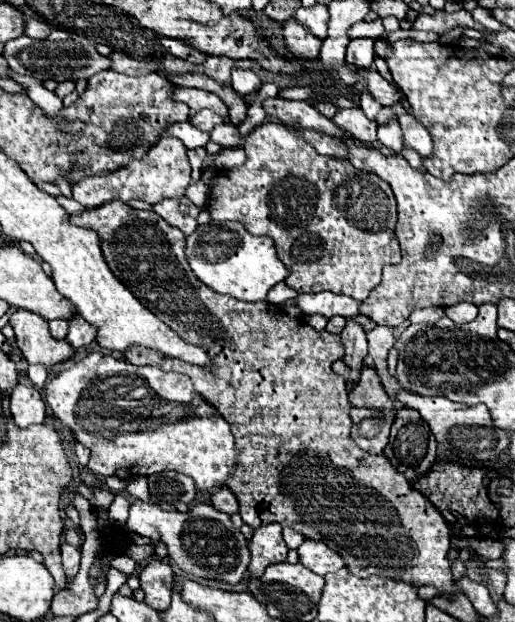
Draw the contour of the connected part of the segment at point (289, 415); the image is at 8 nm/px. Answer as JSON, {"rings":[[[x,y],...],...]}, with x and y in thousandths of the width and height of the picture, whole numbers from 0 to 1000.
{"rings":[[[216,323],[192,336],[169,336],[153,346],[138,349],[138,359],[150,365],[165,365],[165,368],[181,368],[192,375],[196,381],[196,400],[204,410],[204,420],[212,426],[212,432],[223,439],[223,445],[231,452],[243,455],[243,461],[278,487],[278,494],[285,494],[293,503],[301,503],[317,519],[324,519],[355,548],[386,555],[402,564],[402,571],[410,574],[410,580],[417,580],[417,600],[402,600],[402,593],[386,593],[375,587],[363,587],[355,580],[332,580],[324,574],[309,574],[309,568],[301,564],[285,564],[285,561],[247,561],[247,568],[239,568],[239,577],[258,584],[258,587],[297,587],[297,590],[313,590],[320,596],[344,596],[344,600],[359,600],[363,606],[371,606],[379,629],[398,638],[398,645],[406,645],[425,667],[433,667],[433,674],[449,683],[452,703],[456,703],[456,719],[460,719],[460,744],[452,751],[449,767],[437,773],[437,783],[449,786],[449,793],[456,793],[456,786],[480,786],[480,844],[499,850],[507,844],[518,841],[542,841],[546,847],[561,844],[569,850],[577,850],[581,857],[588,857],[592,867],[608,867],[608,870],[627,870],[635,879],[650,883],[674,905],[674,915],[693,924],[693,928],[717,928],[717,924],[744,924],[744,928],[759,928],[771,934],[786,934],[786,937],[806,937],[810,944],[817,941],[845,941],[852,947],[852,957],[872,957],[883,950],[883,937],[880,937],[880,924],[876,924],[876,908],[868,899],[868,886],[876,876],[876,850],[864,841],[864,834],[856,831],[856,825],[829,805],[829,799],[821,799],[814,789],[806,789],[794,773],[786,770],[783,760],[775,760],[748,732],[724,732],[713,728],[705,722],[697,722],[697,715],[685,712],[678,693],[682,693],[682,670],[678,670],[678,641],[674,641],[674,629],[670,629],[670,613],[666,606],[650,603],[643,596],[647,580],[666,574],[666,555],[662,555],[662,542],[658,539],[643,539],[635,532],[612,532],[604,529],[588,513],[573,513],[561,510],[546,494],[526,490],[518,484],[495,484],[495,487],[476,487],[476,484],[456,484],[456,477],[433,477],[425,471],[417,471],[414,465],[402,465],[402,458],[394,458],[379,439],[371,439],[371,429],[363,423],[359,413],[359,378],[324,362],[309,346],[301,346],[297,339],[266,339],[254,336],[247,326],[239,323]]]}

